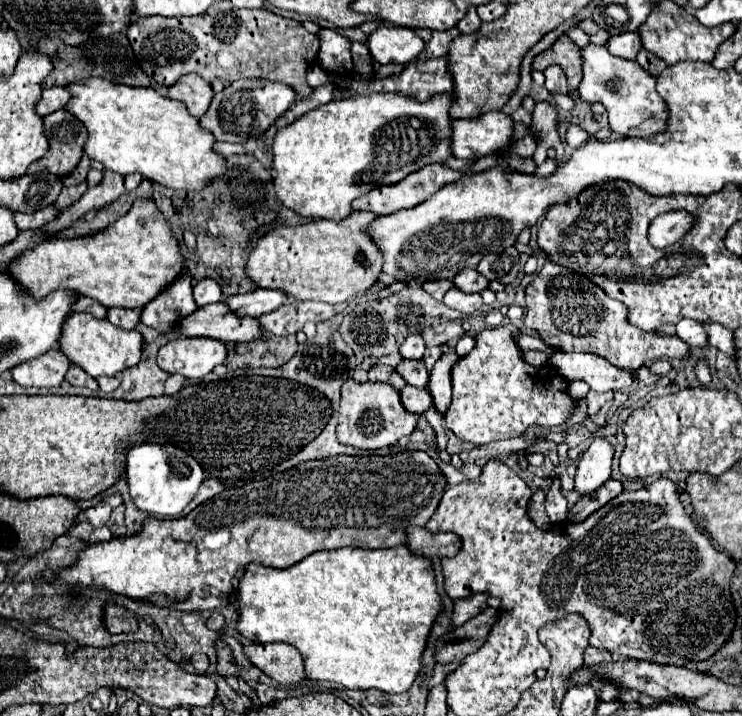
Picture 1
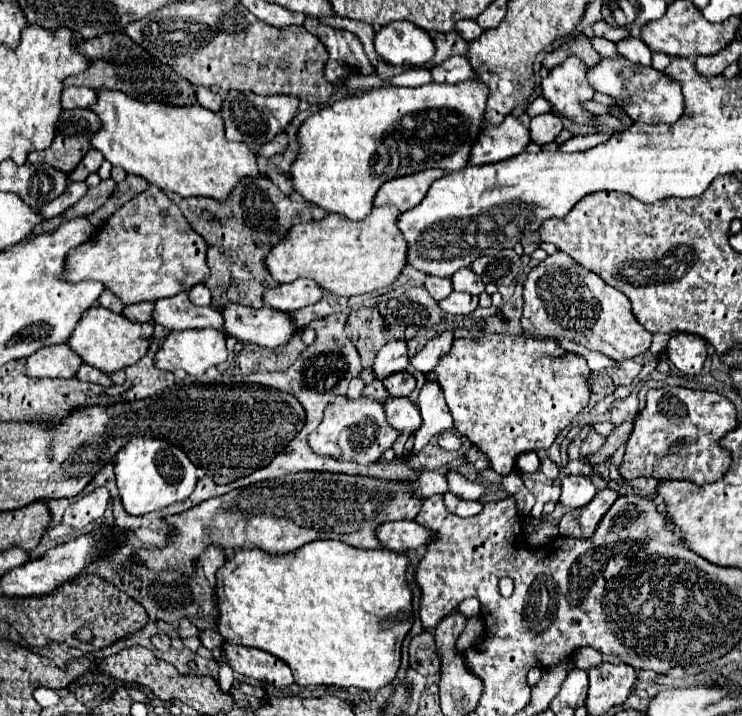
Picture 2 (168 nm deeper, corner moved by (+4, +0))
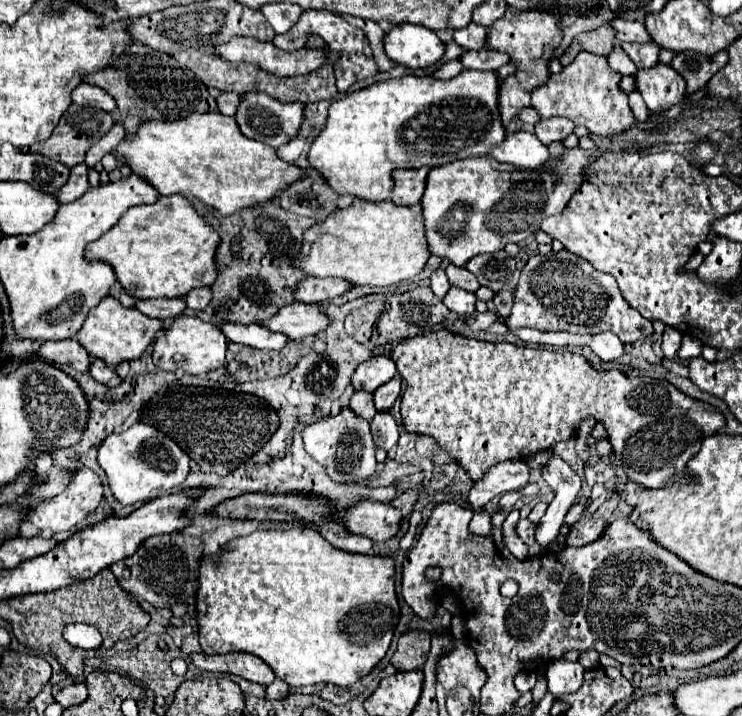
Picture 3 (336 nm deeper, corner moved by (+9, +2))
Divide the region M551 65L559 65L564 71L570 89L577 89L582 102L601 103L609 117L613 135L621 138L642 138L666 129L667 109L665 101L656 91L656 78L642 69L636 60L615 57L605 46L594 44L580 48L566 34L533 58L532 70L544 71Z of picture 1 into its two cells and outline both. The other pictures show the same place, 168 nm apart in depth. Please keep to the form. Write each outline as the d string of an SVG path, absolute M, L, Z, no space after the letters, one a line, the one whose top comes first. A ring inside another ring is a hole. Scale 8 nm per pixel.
M566 34L556 39L556 42L533 58L532 70L544 71L551 65L559 65L564 71L570 89L577 89L581 81L580 47L573 43Z
M594 44L580 48L581 81L577 92L582 102L601 103L609 117L613 135L621 138L642 138L666 129L665 101L656 91L656 78L642 69L636 60L615 57L605 46Z

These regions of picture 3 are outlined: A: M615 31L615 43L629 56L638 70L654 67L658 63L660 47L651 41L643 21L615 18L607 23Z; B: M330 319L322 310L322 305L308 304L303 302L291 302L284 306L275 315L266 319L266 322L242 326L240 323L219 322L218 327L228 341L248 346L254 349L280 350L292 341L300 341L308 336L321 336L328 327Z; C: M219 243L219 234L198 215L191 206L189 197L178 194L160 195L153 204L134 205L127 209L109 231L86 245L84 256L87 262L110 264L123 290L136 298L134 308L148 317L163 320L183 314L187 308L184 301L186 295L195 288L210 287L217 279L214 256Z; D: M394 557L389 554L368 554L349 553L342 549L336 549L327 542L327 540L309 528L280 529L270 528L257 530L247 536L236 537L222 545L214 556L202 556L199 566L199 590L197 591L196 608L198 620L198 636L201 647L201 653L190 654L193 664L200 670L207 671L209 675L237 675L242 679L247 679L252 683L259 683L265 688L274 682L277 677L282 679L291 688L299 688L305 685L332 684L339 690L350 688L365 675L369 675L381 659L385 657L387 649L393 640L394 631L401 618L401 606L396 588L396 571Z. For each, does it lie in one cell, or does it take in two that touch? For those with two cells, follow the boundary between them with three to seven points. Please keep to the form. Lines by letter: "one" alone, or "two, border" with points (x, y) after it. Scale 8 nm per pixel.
A: two, border (650, 41), (642, 43), (624, 41), (620, 44)
B: two, border (256, 323), (268, 330), (284, 334), (290, 341)
C: two, border (183, 298), (154, 297), (136, 299)
D: two, border (203, 652), (207, 654), (229, 653), (232, 651), (251, 653), (259, 657), (276, 676)

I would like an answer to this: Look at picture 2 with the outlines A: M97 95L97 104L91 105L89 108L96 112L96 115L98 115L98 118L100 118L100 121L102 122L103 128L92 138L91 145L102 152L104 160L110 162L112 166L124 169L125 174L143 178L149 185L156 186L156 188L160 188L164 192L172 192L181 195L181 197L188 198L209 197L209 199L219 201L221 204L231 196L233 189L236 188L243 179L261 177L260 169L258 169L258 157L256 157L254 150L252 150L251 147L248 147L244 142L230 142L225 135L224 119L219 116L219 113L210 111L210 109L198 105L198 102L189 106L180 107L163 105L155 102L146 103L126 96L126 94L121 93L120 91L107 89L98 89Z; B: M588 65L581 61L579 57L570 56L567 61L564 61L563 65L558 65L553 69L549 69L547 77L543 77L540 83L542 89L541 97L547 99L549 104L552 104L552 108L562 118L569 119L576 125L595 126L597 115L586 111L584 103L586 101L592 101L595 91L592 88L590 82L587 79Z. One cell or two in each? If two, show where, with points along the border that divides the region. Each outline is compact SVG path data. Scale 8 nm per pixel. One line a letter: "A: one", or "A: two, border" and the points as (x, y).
A: one
B: one

